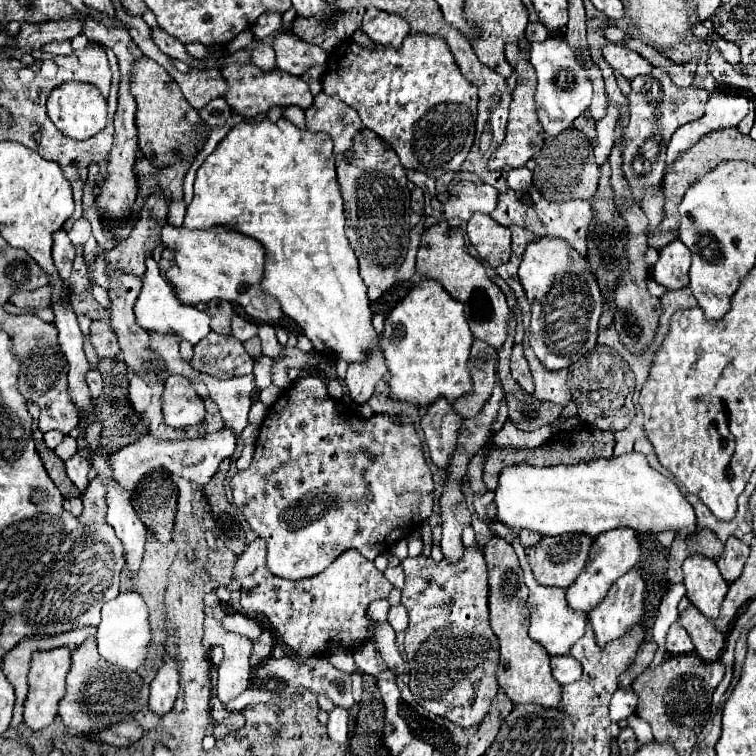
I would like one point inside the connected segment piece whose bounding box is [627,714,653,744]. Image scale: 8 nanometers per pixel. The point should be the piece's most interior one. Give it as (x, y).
(642, 730)

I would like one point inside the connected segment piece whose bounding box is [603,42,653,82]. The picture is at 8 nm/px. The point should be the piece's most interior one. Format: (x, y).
(630, 64)

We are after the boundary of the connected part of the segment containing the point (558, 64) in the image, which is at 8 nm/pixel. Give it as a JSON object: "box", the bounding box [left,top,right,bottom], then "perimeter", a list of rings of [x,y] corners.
{"box":[531,38,593,136],"perimeter":[[[549,38],[545,42],[531,44],[531,66],[537,72],[537,90],[535,90],[535,106],[539,122],[547,136],[557,136],[559,132],[567,130],[577,116],[581,116],[593,98],[591,80],[585,68],[579,66],[575,52],[569,48],[565,40]]]}

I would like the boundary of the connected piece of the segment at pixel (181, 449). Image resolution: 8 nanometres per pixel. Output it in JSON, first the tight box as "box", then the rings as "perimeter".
{"box":[109,428,237,490],"perimeter":[[[223,428],[219,432],[213,432],[213,434],[207,434],[205,438],[195,438],[195,440],[175,440],[175,442],[171,442],[171,440],[159,440],[159,438],[153,438],[153,436],[143,436],[137,442],[133,442],[133,444],[117,450],[115,454],[111,454],[109,460],[111,460],[113,472],[115,472],[115,480],[119,480],[119,484],[125,490],[133,490],[133,484],[137,480],[141,480],[143,474],[147,474],[149,470],[157,470],[157,468],[177,470],[177,472],[181,472],[183,478],[205,486],[213,478],[213,474],[217,472],[219,462],[223,458],[231,458],[235,448],[237,448],[235,430]]]}

